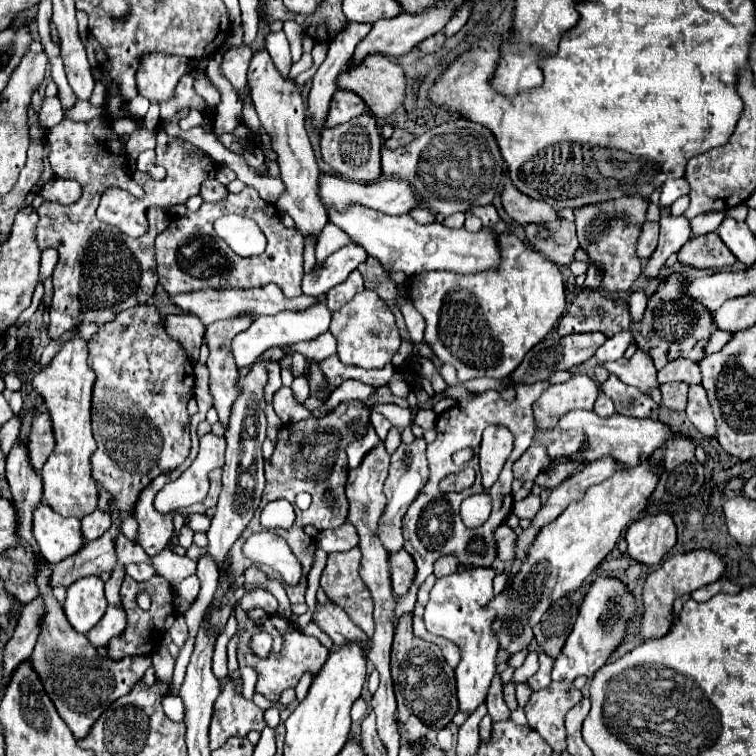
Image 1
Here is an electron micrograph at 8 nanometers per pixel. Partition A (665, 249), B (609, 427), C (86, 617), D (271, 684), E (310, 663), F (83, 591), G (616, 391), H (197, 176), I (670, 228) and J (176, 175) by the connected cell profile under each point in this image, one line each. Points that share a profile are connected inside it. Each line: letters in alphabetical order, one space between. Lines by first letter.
A I
B
C F
D E
G
H J

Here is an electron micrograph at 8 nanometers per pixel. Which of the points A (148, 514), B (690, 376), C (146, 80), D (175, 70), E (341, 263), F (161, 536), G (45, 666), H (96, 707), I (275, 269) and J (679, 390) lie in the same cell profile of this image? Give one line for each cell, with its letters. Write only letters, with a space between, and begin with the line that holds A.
A F
B
C D
E
G H
I
J

